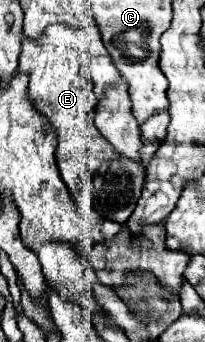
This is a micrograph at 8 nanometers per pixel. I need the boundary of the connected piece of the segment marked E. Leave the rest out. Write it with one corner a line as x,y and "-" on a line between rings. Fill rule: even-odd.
52,24
36,40
26,36
22,38
18,70
30,74
30,100
54,126
54,134
58,138
56,162
60,176
70,190
70,196
74,200
92,200
92,206
100,216
122,224
130,218
130,212
134,212
146,178
146,168
142,168
142,164
136,160
120,156
118,152
114,156
112,146
100,136
94,124
94,82
80,64
84,62
82,56
86,52
88,36
84,30
66,24

